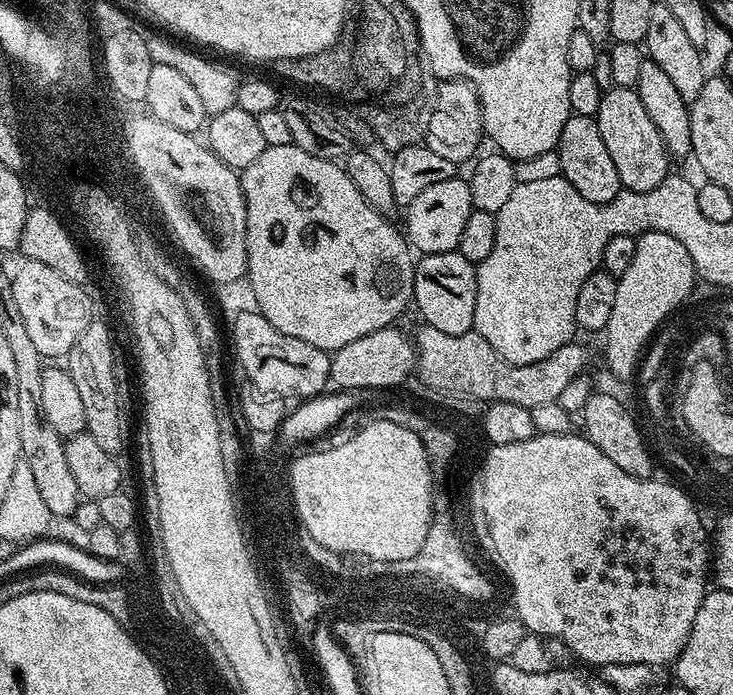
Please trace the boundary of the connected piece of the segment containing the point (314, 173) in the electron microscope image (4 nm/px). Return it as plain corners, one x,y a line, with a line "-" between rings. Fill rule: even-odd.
294,143
268,146
262,150
262,154
258,154
258,158
254,158
254,162
250,162
250,166
242,169
239,177
246,202
246,284
252,287
252,296
256,299
255,307
268,319
270,326
282,330
282,334
290,338
302,338
302,342
310,342
310,346
318,346
318,350
331,354
342,346
350,346
350,342
358,342
358,338
366,338
366,334
374,334
374,330
393,327
397,323
396,319
410,308
413,303
412,283
416,273
413,249
405,233
401,229
399,232
388,221
389,217
385,213
374,210
374,206
370,206
366,198
362,198
358,186
354,186
354,182
339,163
306,154
306,150

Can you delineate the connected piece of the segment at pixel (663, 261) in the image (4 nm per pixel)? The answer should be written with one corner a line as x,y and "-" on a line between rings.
643,232
636,237
634,259
626,274
617,279
614,307
603,333
604,360
618,379
628,380
631,376
633,379
637,375
638,365
654,334
688,300
695,284
698,284
696,267
678,238
657,232

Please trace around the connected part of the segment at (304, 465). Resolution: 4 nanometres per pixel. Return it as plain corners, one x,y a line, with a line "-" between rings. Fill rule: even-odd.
374,421
360,433
350,438
348,442
334,448
336,452
327,452
325,455
309,457
301,460
294,469
294,490
296,499
300,500
302,526
306,528
312,538
322,546
334,552
351,553
353,556
365,557
370,560
398,560
413,558
422,550
422,542
426,542
428,528
432,524
432,494
433,475
429,464
428,454
421,440
421,433
411,432
395,425
390,421

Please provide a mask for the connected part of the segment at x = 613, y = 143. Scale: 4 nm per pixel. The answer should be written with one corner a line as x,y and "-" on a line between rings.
609,88
604,93
596,115
598,130
602,133
602,142
606,142
606,151
618,170
621,185
629,192
654,190
670,175
670,157
662,142
658,126
646,114
642,98
638,98
635,88

